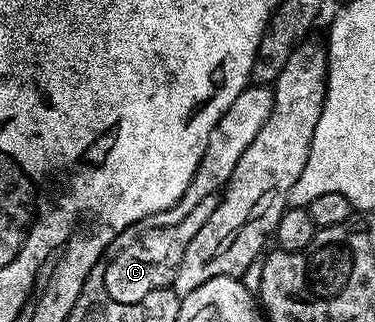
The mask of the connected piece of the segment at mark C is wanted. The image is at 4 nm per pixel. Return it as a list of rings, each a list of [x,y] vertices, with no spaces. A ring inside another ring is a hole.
[[[220,194],[206,196],[186,220],[169,226],[154,226],[137,233],[136,239],[129,246],[119,247],[112,259],[104,262],[104,287],[106,292],[118,304],[134,304],[141,302],[150,292],[167,290],[171,287],[174,276],[178,276],[178,268],[182,264],[182,256],[186,256],[186,248],[190,248],[190,240],[200,231],[202,224],[210,220],[210,212],[218,208]]]

